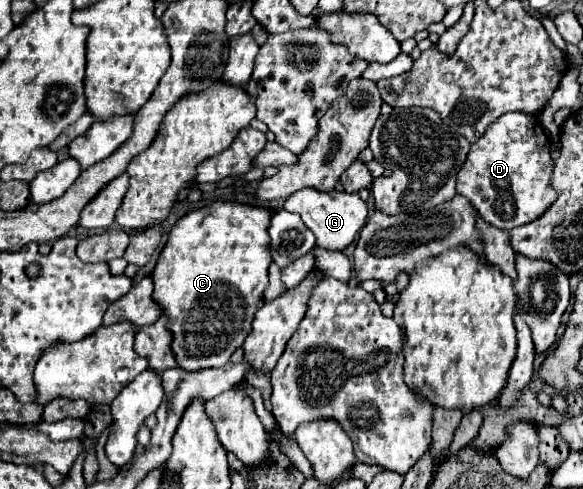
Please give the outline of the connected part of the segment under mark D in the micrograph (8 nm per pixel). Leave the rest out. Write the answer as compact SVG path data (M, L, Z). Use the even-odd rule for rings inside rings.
M510 112L490 124L484 136L472 144L466 162L458 172L456 192L466 196L488 224L512 230L538 220L538 216L554 204L558 192L552 188L552 170L550 140L536 116Z

